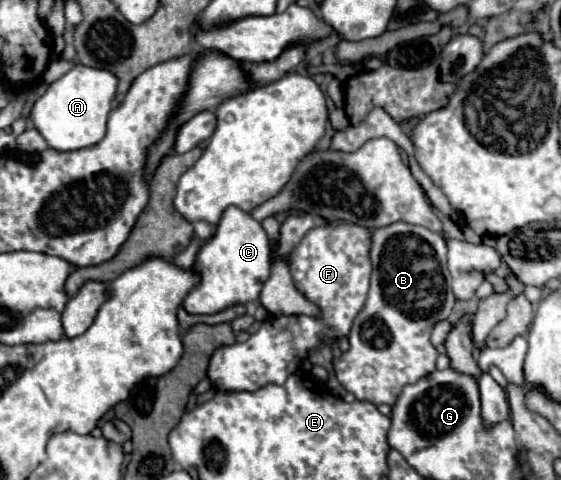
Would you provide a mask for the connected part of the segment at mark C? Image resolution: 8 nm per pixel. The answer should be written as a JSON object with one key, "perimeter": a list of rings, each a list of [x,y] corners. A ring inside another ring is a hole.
{"perimeter":[[[230,206],[222,216],[212,240],[198,252],[194,270],[202,276],[202,284],[188,292],[184,308],[190,314],[216,314],[234,304],[254,302],[270,276],[270,242],[260,222],[250,214]]]}

